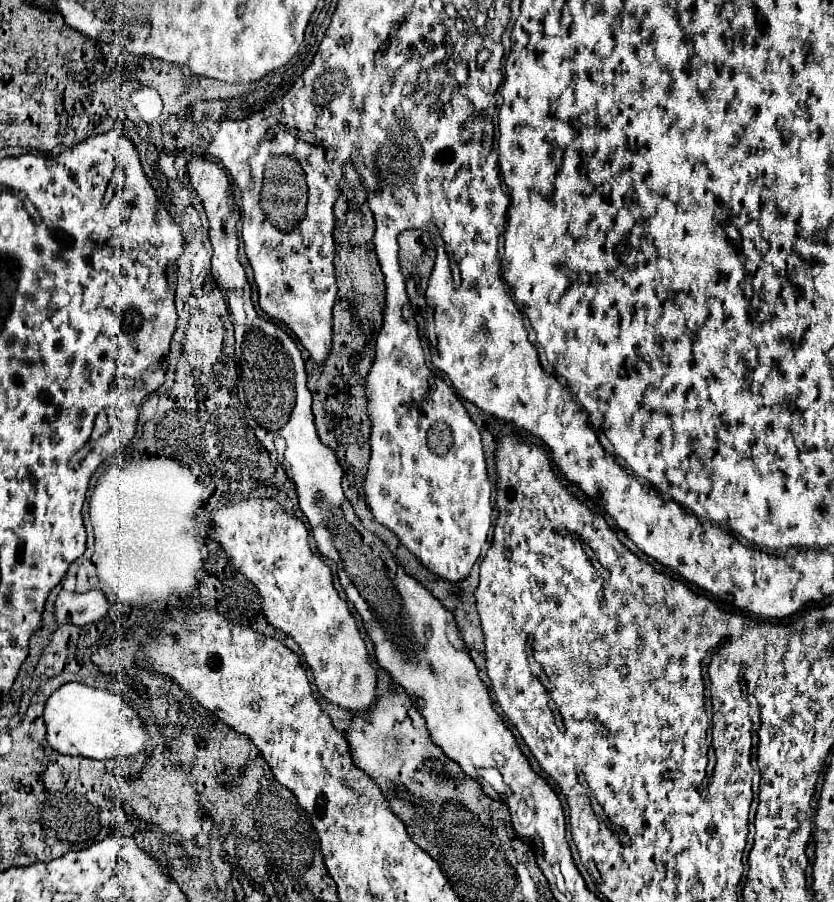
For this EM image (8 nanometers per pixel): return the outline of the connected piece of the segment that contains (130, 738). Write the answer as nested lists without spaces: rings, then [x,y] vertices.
[[[79,682],[65,684],[51,694],[45,708],[45,724],[47,740],[57,752],[95,760],[135,756],[151,742],[141,716],[123,698]]]

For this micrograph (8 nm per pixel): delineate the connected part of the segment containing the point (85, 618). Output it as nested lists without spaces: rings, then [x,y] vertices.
[[[89,590],[85,594],[61,592],[55,604],[57,624],[85,626],[101,620],[109,612],[109,600],[101,590]]]

